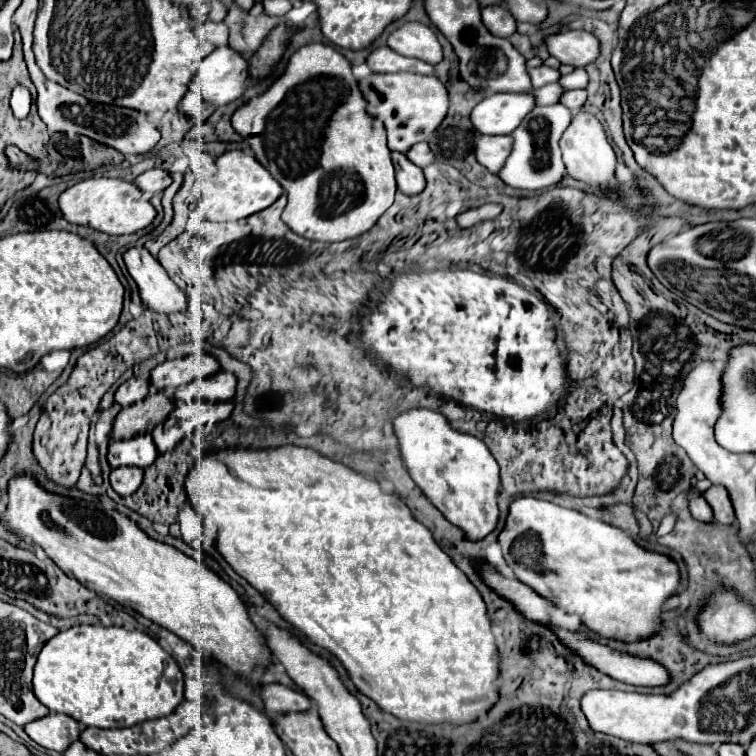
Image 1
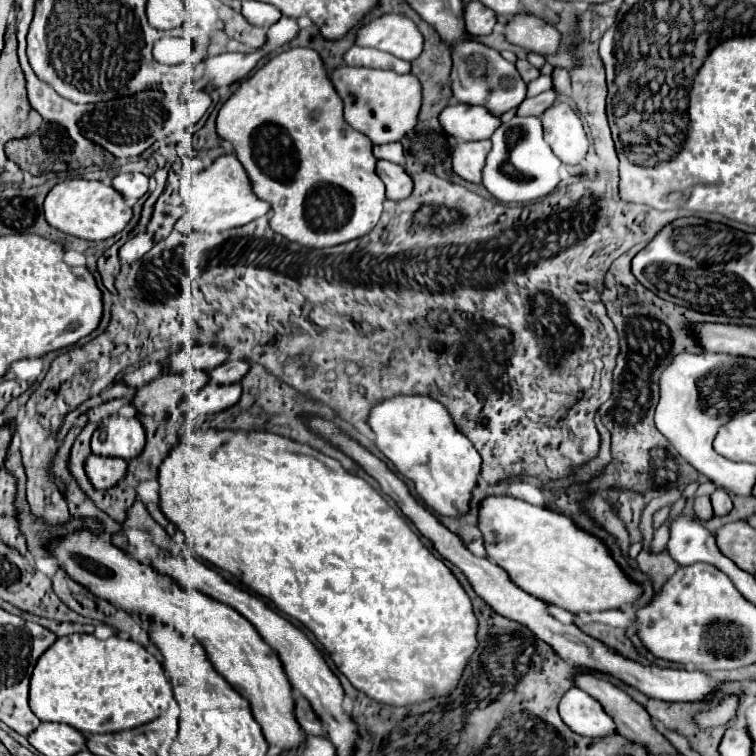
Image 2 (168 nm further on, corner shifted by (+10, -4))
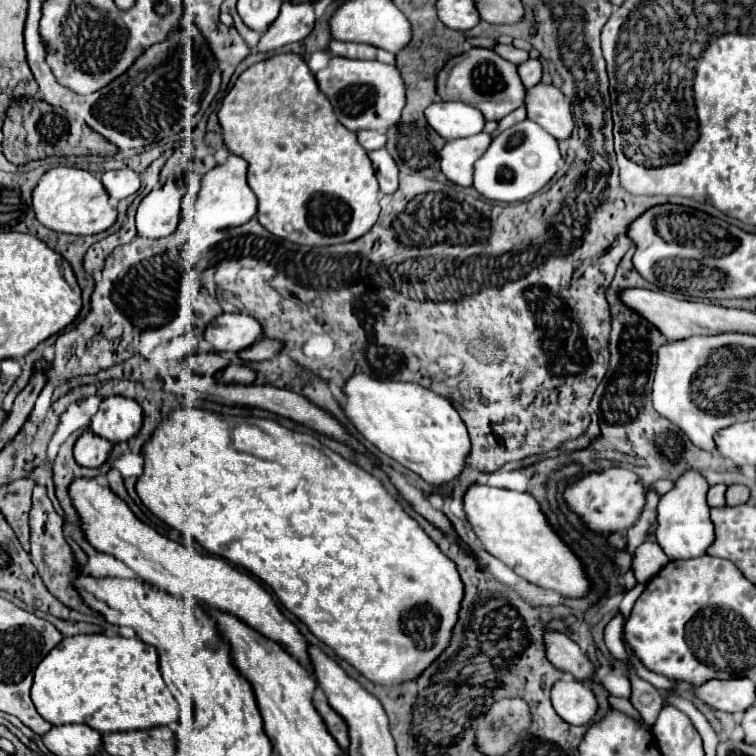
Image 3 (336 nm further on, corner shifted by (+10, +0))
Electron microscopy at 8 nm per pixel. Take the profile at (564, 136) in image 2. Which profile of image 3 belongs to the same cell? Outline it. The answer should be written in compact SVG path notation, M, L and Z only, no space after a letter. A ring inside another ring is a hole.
M538 84L526 92L528 118L540 124L556 140L568 140L574 130L570 100L556 88Z

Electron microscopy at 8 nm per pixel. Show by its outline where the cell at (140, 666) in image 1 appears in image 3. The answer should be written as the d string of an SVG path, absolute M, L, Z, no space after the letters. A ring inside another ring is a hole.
M78 634L64 638L38 664L32 702L38 714L54 726L86 724L100 734L150 729L178 720L178 704L158 670L156 648L122 636Z

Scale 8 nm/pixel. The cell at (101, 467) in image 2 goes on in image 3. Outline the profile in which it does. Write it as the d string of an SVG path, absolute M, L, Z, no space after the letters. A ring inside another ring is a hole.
M90 430L84 432L76 446L74 446L74 458L84 468L100 468L112 452L112 442L92 434Z

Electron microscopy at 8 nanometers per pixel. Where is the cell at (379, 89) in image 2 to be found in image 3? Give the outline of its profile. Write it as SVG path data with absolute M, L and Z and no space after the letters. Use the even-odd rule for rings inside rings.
M334 56L330 64L316 74L320 90L334 106L336 118L352 132L358 130L390 130L400 118L406 104L406 86L396 66L382 64L378 60L350 60Z

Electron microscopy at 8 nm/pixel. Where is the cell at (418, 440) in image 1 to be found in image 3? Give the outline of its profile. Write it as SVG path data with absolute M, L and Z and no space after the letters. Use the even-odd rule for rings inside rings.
M354 374L346 382L344 394L348 398L348 404L344 404L344 412L354 422L358 432L366 440L370 440L382 454L390 456L404 468L416 472L428 484L442 486L446 482L452 482L454 478L458 478L464 472L464 466L468 464L468 456L470 456L470 438L468 438L462 418L458 416L458 412L446 398L438 396L436 392L432 392L420 384L378 382L366 374Z

